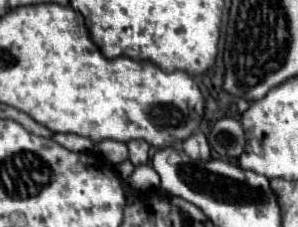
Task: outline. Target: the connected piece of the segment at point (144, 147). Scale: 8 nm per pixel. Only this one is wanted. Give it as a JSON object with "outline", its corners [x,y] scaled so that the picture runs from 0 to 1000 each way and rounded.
{"outline":[[[436,617],[423,643],[430,643],[430,705],[450,731],[497,714],[497,661],[503,661],[503,643],[490,626],[477,626],[477,617]]]}

